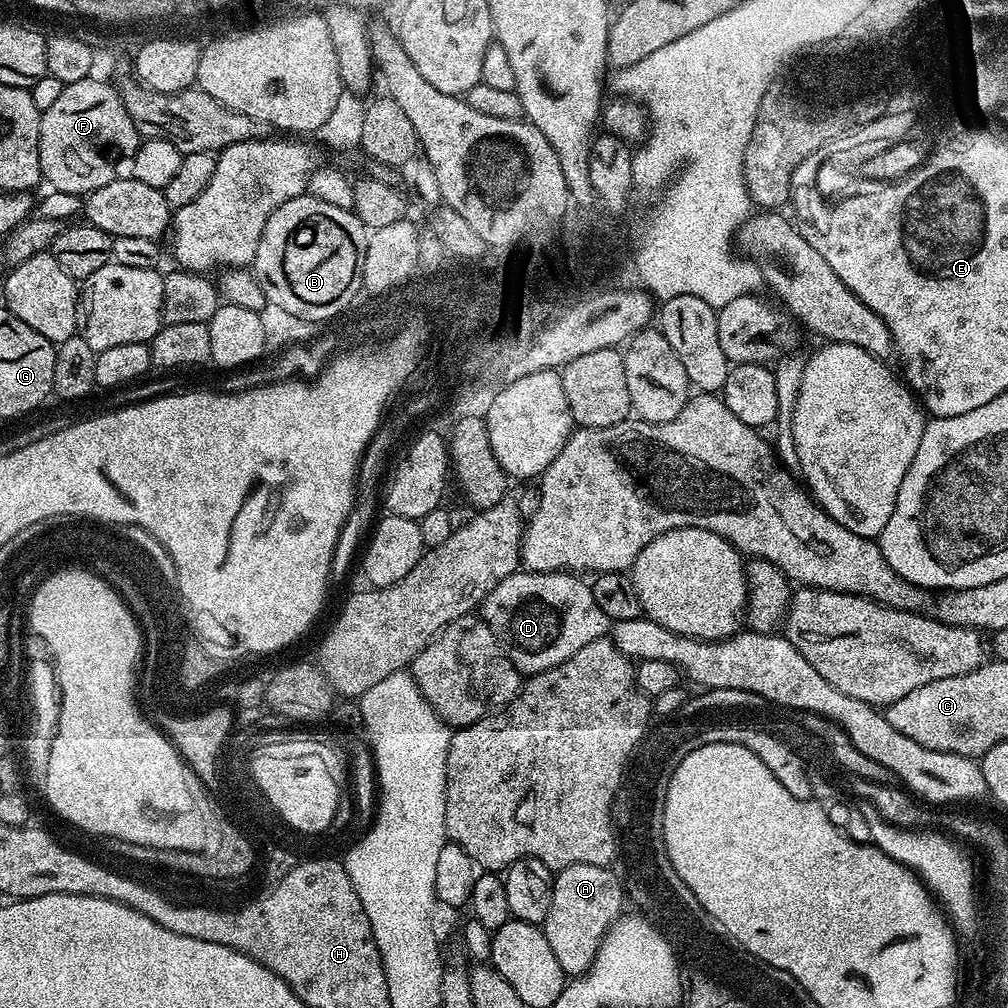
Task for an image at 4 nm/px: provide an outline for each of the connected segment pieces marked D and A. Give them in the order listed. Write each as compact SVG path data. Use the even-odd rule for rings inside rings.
M517 570L510 573L494 586L494 590L490 590L482 605L482 619L496 635L506 659L522 674L545 672L566 662L566 658L570 658L570 654L578 654L586 642L605 639L610 628L606 614L602 614L602 610L598 610L598 602L594 602L589 581L571 572Z
M575 864L555 873L550 914L546 914L542 927L546 942L550 942L550 950L554 950L554 958L558 958L558 966L562 966L565 977L583 976L594 962L604 935L622 915L616 908L616 903L621 902L622 887L619 875L611 867Z

